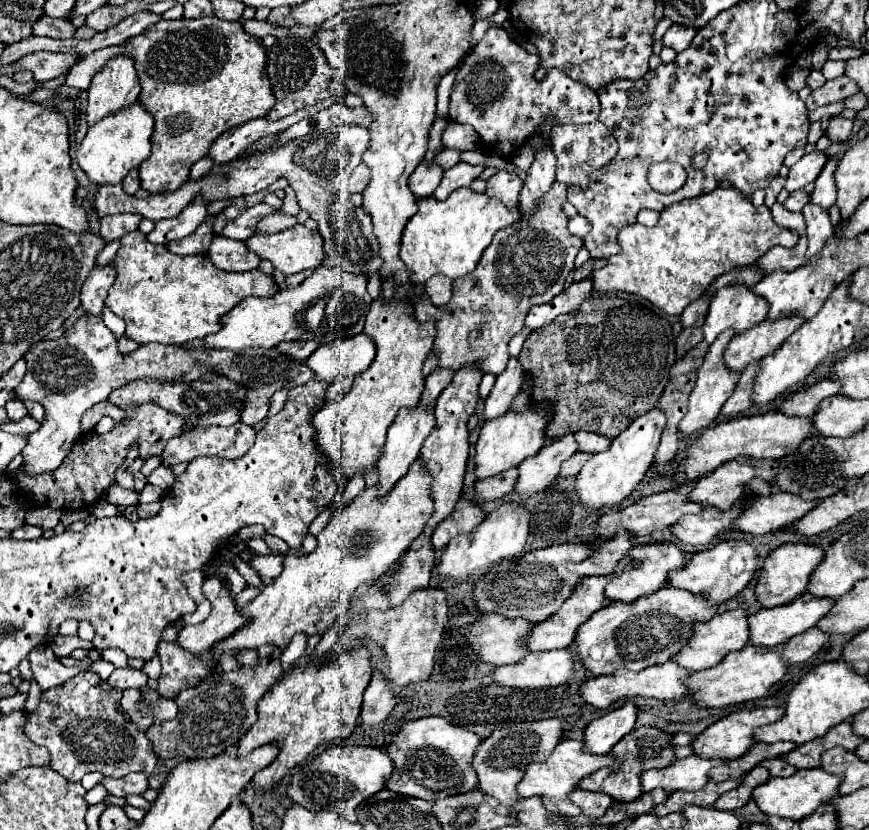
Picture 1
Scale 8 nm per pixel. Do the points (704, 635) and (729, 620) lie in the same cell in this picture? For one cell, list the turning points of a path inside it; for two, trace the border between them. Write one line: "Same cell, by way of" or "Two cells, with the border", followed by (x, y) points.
Same cell, by way of (719, 636)

